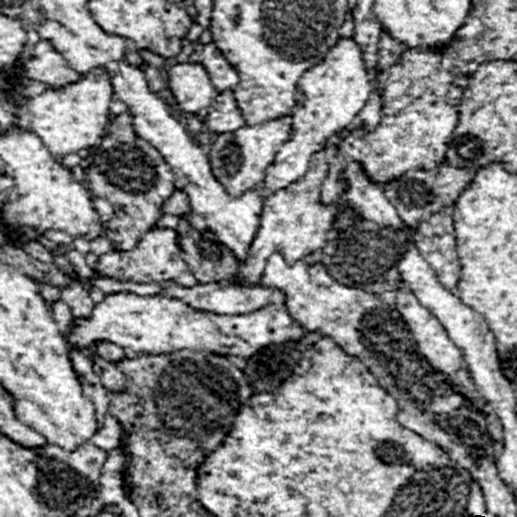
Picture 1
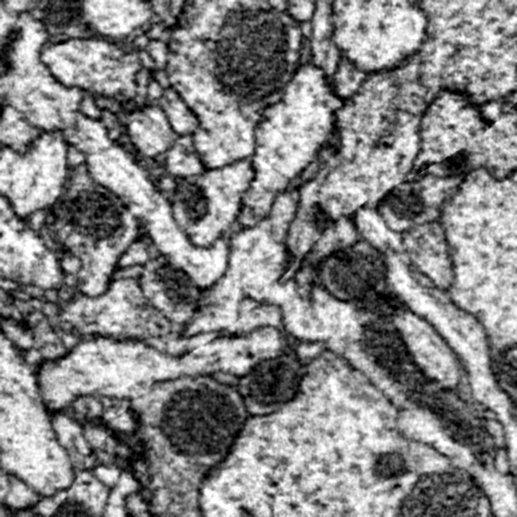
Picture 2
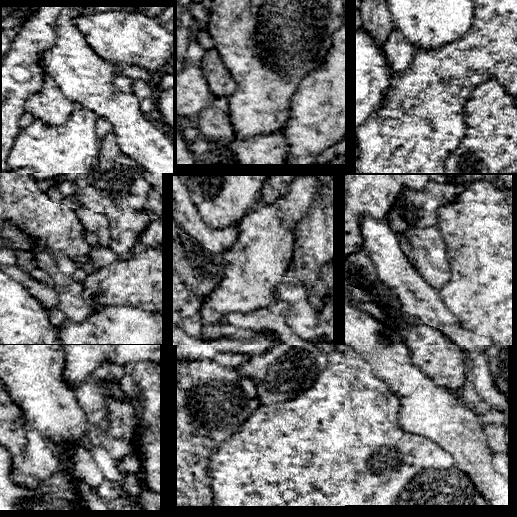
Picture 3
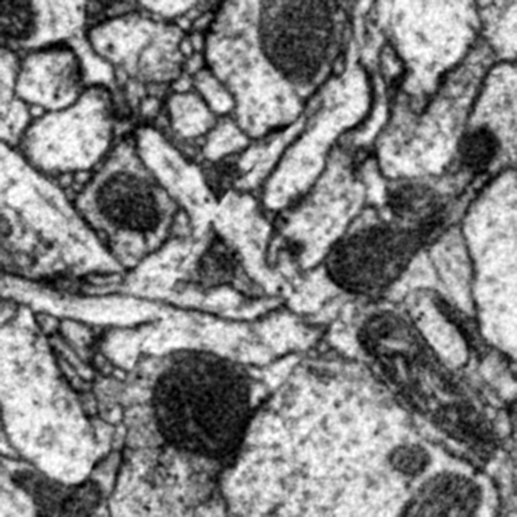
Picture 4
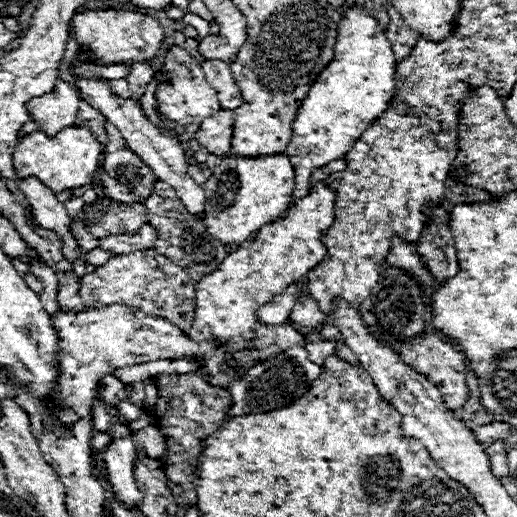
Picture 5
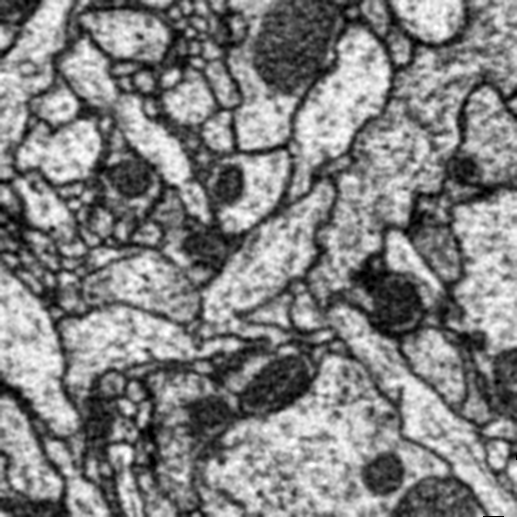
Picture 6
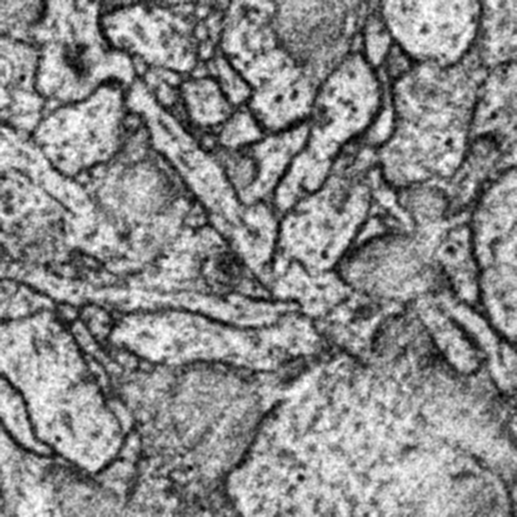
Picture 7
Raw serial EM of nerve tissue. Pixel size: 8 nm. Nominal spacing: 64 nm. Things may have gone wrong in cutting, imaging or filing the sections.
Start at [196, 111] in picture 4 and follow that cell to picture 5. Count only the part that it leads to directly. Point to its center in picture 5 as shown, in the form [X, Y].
[189, 99]

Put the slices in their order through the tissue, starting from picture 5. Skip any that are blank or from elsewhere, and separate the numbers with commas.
5, 6, 3, 2, 1, 7, 4

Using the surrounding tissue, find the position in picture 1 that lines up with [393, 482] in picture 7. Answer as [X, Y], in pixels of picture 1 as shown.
[366, 473]

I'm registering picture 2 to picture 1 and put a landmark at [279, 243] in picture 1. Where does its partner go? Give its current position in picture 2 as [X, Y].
[249, 282]

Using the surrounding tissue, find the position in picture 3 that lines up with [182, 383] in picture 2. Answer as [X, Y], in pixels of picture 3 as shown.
[200, 365]

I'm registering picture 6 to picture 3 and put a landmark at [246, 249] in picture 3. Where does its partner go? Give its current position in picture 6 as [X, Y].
[267, 248]

